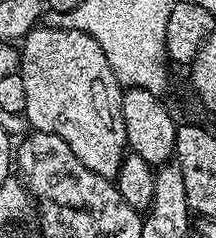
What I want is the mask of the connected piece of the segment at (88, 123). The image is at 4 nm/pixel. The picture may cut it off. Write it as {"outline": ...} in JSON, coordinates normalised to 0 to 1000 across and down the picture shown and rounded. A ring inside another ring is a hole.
{"outline":[[[153,122],[106,168],[111,214],[83,231],[83,311],[102,324],[102,357],[120,357],[120,458],[106,496],[130,500],[148,550],[190,550],[287,576],[306,609],[324,609],[324,643],[398,693],[435,727],[481,752],[532,756],[574,685],[593,580],[565,475],[574,382],[537,311],[509,290],[509,256],[491,256],[491,223],[454,172],[375,130],[185,130]]]}

